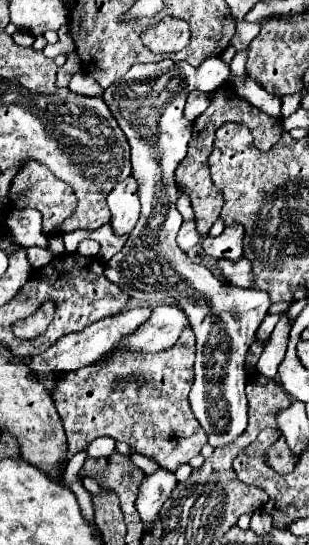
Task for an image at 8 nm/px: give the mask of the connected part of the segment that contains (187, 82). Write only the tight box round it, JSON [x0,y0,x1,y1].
[103,57,271,447]

